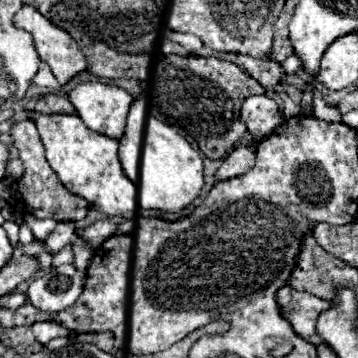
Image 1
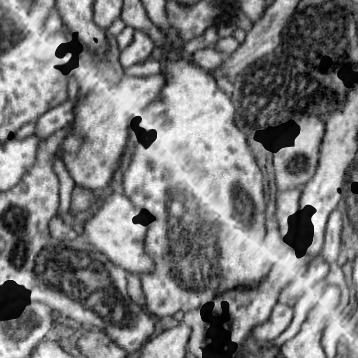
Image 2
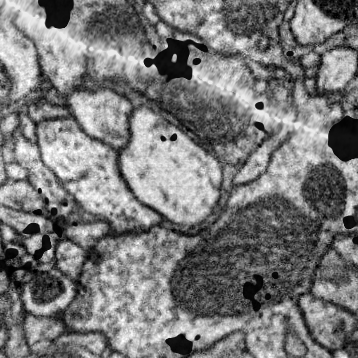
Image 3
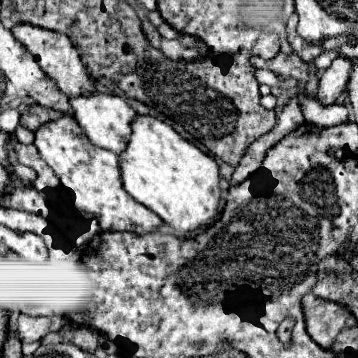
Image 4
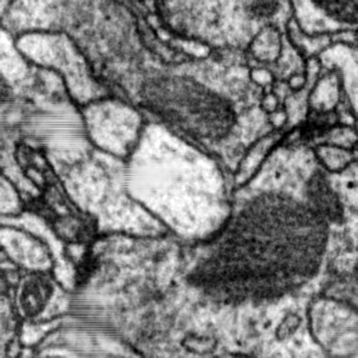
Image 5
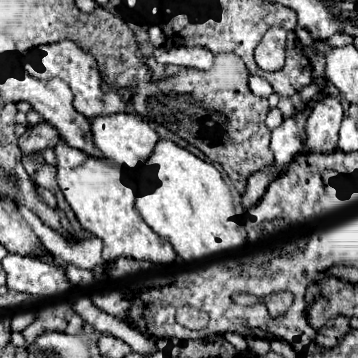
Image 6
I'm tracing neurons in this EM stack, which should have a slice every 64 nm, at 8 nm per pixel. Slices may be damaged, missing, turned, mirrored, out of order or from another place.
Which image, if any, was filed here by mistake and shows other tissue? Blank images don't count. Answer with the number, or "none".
2

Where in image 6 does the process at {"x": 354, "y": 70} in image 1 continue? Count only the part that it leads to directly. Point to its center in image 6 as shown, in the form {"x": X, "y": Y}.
{"x": 322, "y": 131}

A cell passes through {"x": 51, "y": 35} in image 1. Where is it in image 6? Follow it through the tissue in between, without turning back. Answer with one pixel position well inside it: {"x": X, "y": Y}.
{"x": 64, "y": 61}

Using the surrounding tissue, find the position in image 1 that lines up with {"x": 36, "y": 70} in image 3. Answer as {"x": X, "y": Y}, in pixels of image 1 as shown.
{"x": 41, "y": 69}

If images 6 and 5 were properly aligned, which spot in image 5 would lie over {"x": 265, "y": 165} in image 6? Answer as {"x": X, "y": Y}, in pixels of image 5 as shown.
{"x": 260, "y": 148}

